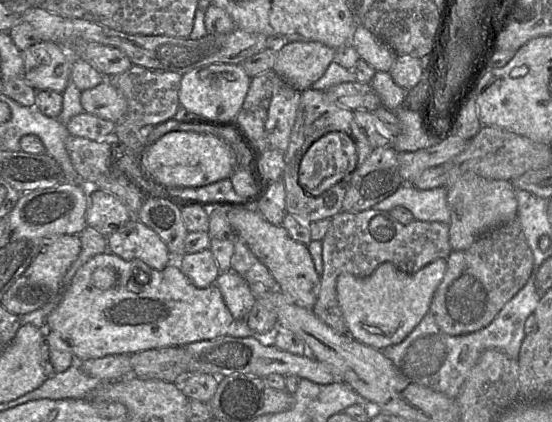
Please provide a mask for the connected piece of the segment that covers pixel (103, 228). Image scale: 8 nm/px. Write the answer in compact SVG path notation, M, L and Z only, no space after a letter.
M89 190L86 212L87 226L107 237L132 219L127 207L114 195L100 190Z

